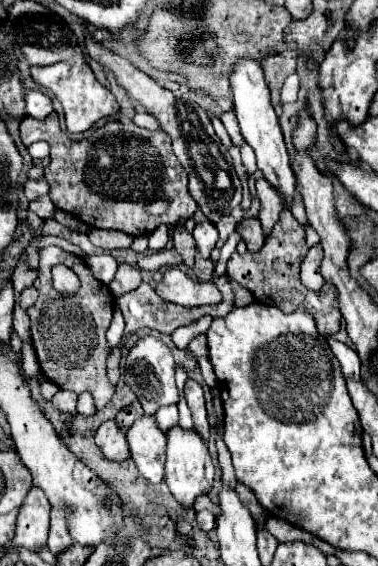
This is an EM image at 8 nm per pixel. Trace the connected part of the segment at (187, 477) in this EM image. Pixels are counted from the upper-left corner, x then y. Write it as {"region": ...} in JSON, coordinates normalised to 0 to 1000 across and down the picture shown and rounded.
{"region":[[[474,749],[447,756],[442,763],[442,813],[437,813],[437,848],[447,855],[452,873],[463,883],[484,894],[511,894],[511,883],[526,873],[548,873],[563,859],[563,841],[569,841],[569,823],[558,816],[553,795],[542,777],[526,770],[521,760],[511,756],[479,756]]]}

